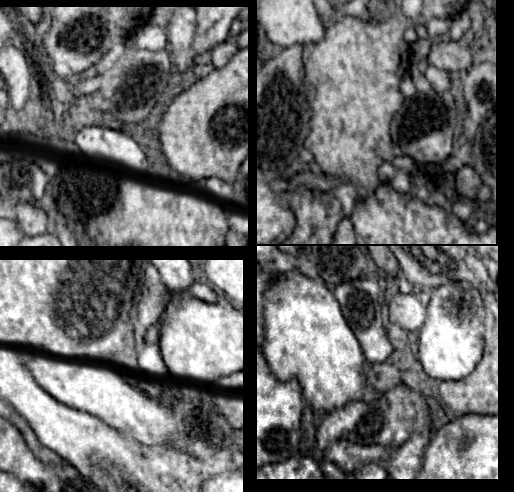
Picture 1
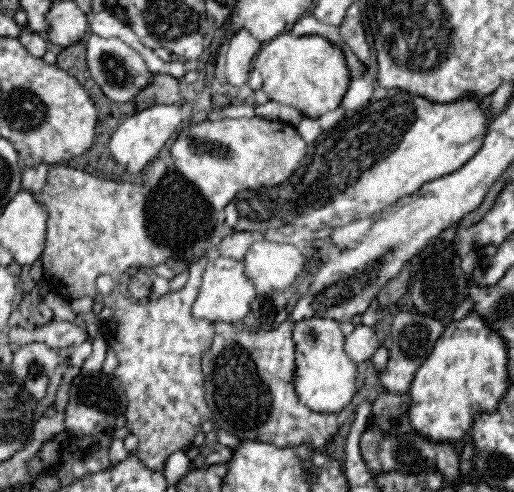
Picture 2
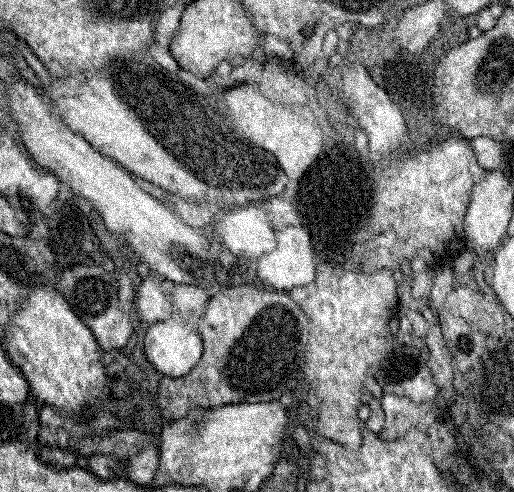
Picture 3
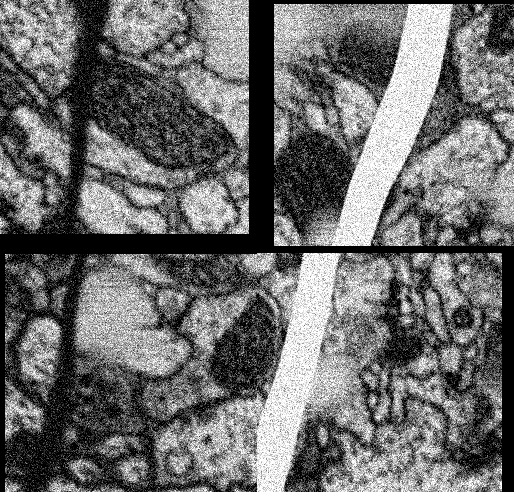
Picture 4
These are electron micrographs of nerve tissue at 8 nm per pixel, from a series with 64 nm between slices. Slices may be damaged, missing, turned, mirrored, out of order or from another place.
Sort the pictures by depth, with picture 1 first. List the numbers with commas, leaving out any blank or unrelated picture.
1, 2, 3, 4

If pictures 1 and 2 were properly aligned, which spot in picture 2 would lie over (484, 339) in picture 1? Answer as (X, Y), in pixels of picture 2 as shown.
(290, 370)

